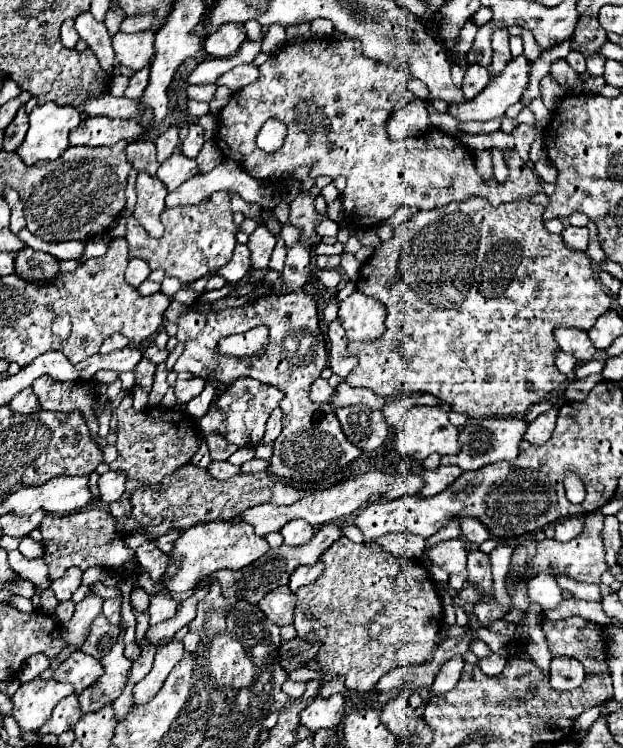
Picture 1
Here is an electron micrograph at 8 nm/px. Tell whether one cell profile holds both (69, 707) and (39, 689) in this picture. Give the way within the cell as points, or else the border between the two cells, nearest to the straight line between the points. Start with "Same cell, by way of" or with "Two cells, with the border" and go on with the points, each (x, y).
Two cells, with the border (35, 732), (51, 718), (52, 712), (54, 711), (54, 708), (60, 703), (60, 700), (74, 693)

